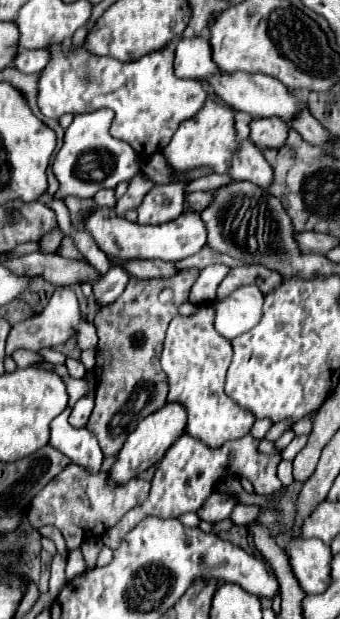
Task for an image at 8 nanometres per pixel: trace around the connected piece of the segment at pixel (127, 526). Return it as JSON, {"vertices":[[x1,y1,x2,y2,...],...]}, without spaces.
{"vertices":[[183,432,175,444,167,450,167,454,163,456,161,464,157,466,157,472,151,480,151,494,149,498,127,512,127,516,123,516,123,520,119,520,119,524,111,526,105,534,103,534,103,542,109,548,117,548,119,542,123,540,123,536,135,528,139,524,139,520,143,520,145,516,181,516,185,512,197,512,205,500,215,492,215,484,235,476,241,478,245,476,253,486,255,486,255,494,271,494,275,490,281,488,282,483,277,476,277,467,281,461,279,454,267,456,261,454,257,450,257,438,253,438,251,434,237,438,237,440,227,440,223,446,219,448,209,448,207,444,203,444,203,440,189,436,187,432]]}

